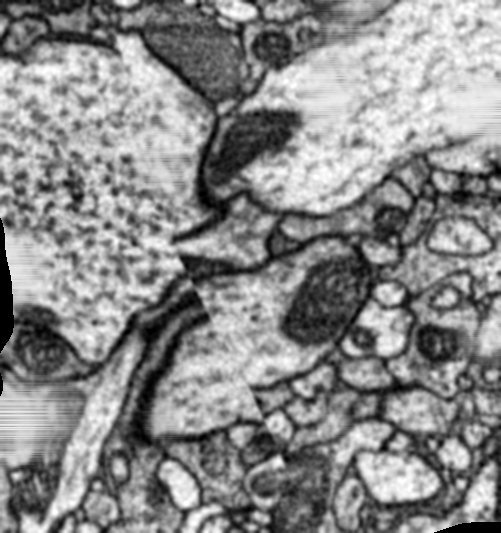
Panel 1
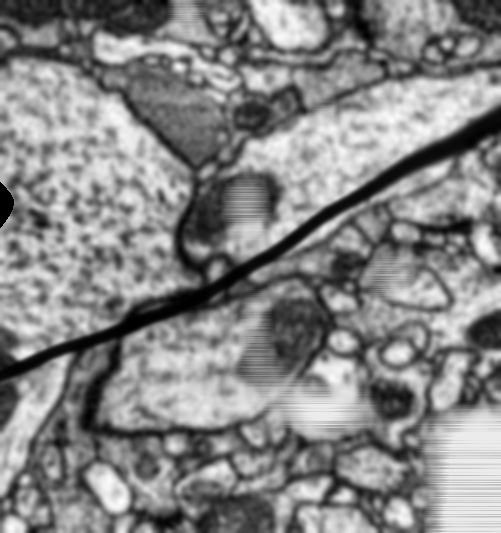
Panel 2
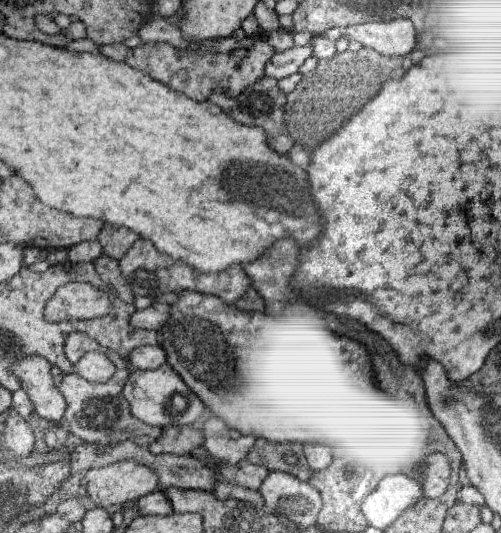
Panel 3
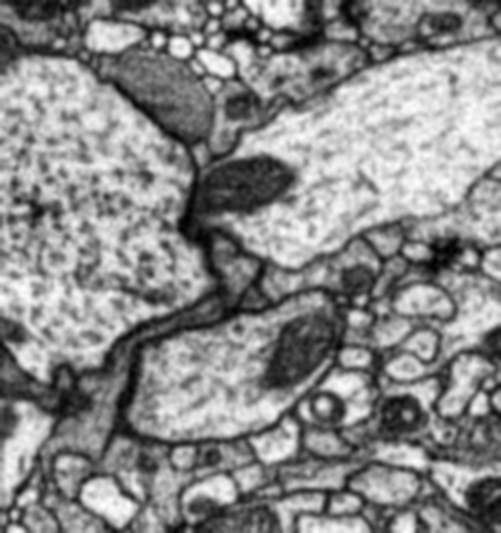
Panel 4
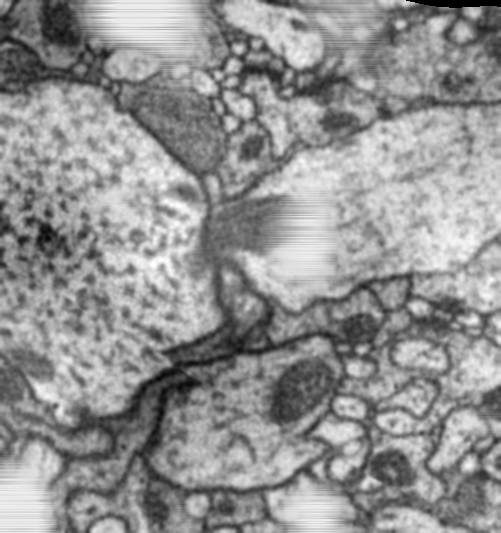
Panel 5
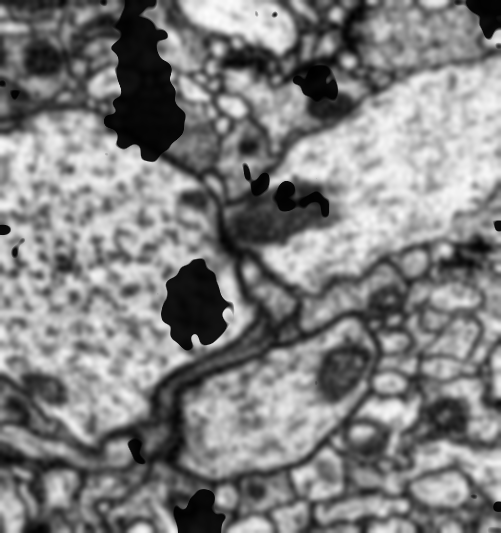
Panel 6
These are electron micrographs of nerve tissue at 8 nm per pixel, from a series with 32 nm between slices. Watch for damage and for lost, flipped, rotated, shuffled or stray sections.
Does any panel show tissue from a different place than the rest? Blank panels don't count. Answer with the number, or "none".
none

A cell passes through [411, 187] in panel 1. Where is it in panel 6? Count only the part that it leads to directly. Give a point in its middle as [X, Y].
[416, 263]

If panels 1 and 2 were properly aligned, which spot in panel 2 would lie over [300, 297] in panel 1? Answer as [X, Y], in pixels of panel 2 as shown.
[252, 339]

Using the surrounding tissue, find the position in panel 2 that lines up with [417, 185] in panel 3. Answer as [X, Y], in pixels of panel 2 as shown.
[90, 200]

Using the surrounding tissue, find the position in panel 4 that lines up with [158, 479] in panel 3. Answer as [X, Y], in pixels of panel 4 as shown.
[342, 479]

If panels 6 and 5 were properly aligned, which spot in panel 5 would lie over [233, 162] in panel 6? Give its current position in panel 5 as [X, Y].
[234, 164]

